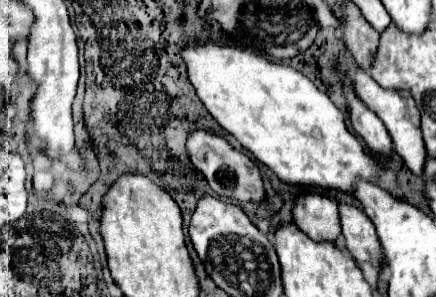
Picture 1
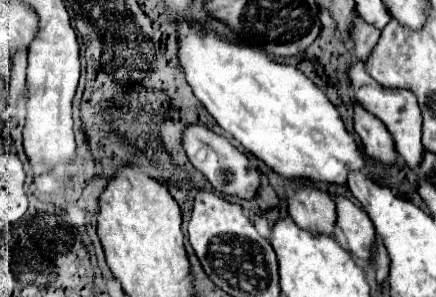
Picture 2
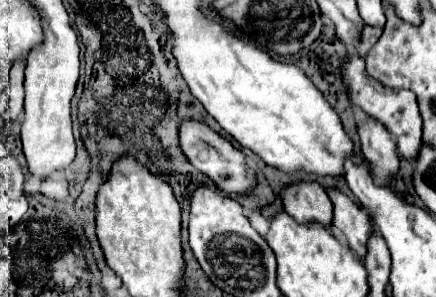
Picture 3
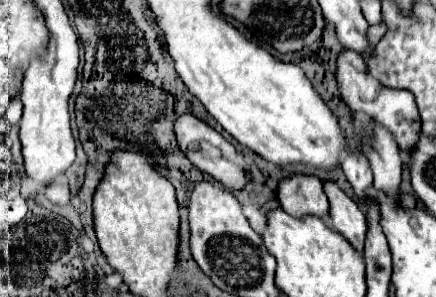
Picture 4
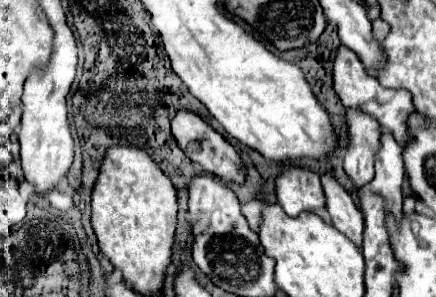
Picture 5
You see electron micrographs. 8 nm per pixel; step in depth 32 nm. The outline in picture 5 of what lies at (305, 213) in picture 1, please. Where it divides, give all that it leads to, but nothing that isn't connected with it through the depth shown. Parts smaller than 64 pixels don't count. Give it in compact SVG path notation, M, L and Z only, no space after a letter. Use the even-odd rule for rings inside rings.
M288 168L276 178L276 198L288 216L324 208L320 176L304 168Z

